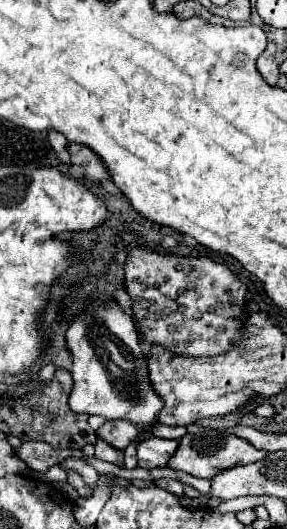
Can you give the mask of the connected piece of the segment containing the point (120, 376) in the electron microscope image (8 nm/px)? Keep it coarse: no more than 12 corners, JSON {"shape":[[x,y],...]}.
{"shape":[[103,300],[71,322],[69,400],[79,414],[127,420],[135,448],[163,400],[133,320]]}

